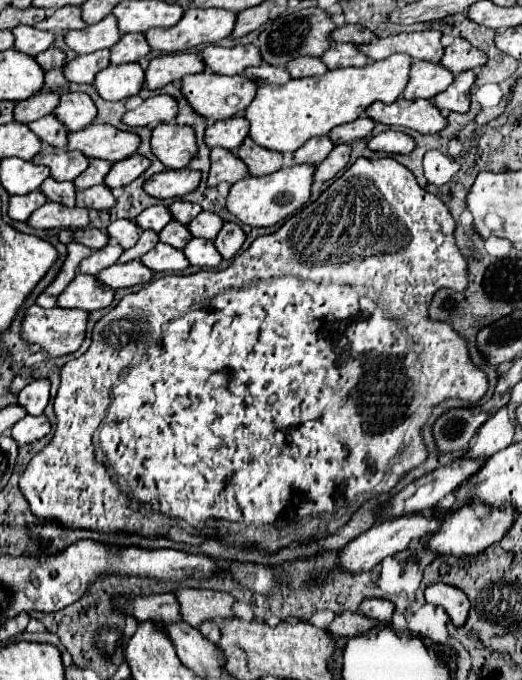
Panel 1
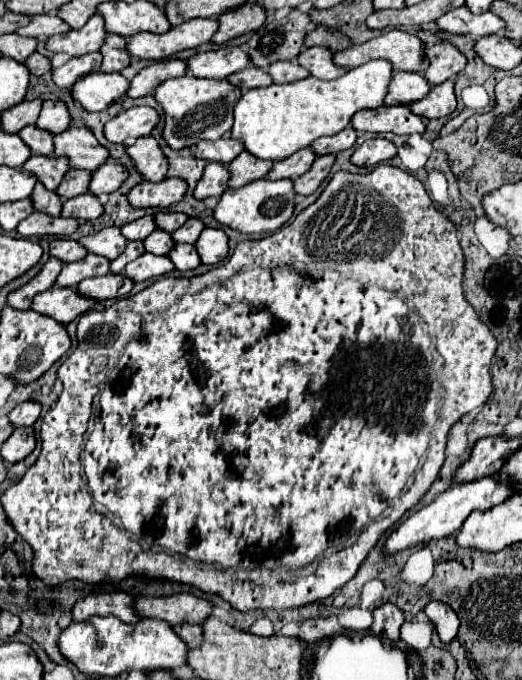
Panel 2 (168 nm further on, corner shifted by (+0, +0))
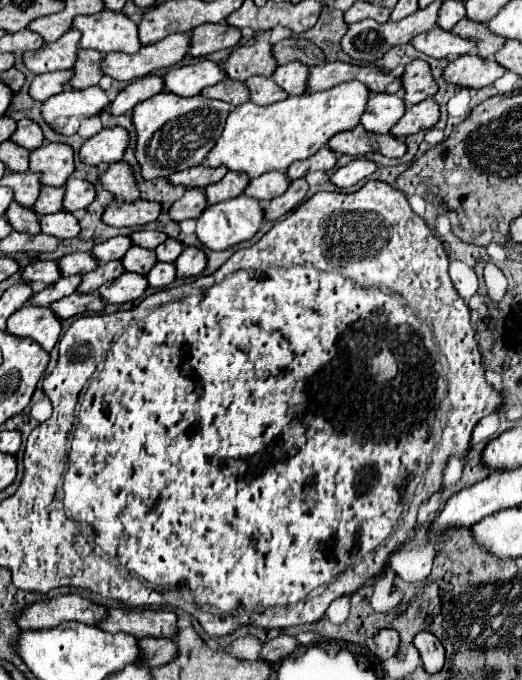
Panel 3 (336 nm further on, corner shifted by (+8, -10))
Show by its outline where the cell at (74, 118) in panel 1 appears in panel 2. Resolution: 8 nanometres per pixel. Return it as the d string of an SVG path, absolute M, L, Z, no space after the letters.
M46 100L42 104L42 114L38 116L38 122L36 126L40 126L42 130L52 130L54 134L60 134L64 130L70 128L70 112L68 112L68 106L60 100Z

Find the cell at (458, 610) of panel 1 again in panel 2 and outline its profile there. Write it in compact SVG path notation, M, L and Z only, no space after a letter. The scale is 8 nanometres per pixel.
M432 600L424 608L424 612L436 624L436 630L438 630L438 636L442 638L442 642L450 642L456 636L456 632L460 628L460 618L456 616L456 612L448 604Z

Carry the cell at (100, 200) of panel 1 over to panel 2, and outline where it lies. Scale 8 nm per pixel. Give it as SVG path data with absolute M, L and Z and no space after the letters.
M92 192L74 196L74 198L66 200L62 206L62 216L74 216L74 218L80 218L82 222L94 220L102 214L104 214L104 204Z

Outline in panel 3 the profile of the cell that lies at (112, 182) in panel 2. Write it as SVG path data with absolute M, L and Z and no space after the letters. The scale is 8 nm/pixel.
M70 176L64 188L66 188L66 194L64 194L62 206L64 206L66 212L76 212L76 210L82 210L82 208L90 206L94 196L96 196L94 186L90 182L86 182L84 178Z

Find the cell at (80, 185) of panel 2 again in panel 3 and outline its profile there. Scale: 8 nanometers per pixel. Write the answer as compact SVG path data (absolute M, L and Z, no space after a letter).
M42 186L38 200L34 202L32 210L36 214L54 214L58 210L62 210L62 188L46 188Z

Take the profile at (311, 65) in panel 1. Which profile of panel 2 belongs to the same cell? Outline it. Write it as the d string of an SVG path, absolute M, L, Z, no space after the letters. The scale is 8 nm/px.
M278 60L278 62L270 64L268 74L274 78L276 84L296 82L296 80L302 80L302 78L310 76L310 72L304 66L298 66L296 60Z

